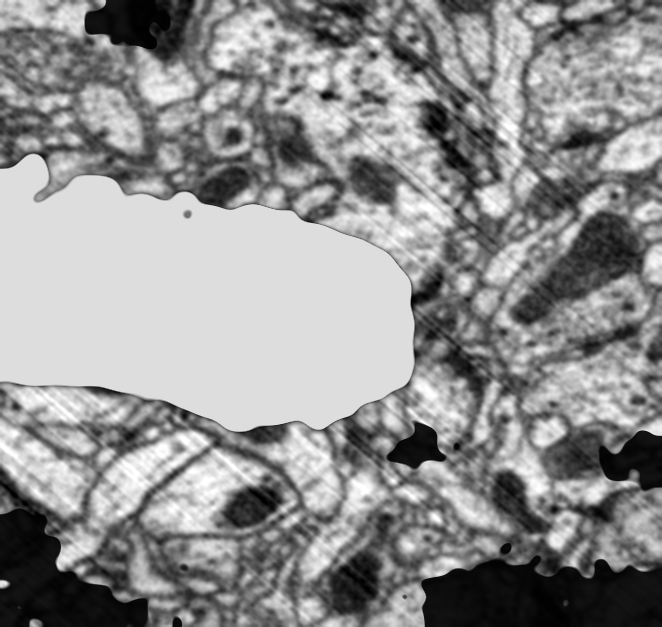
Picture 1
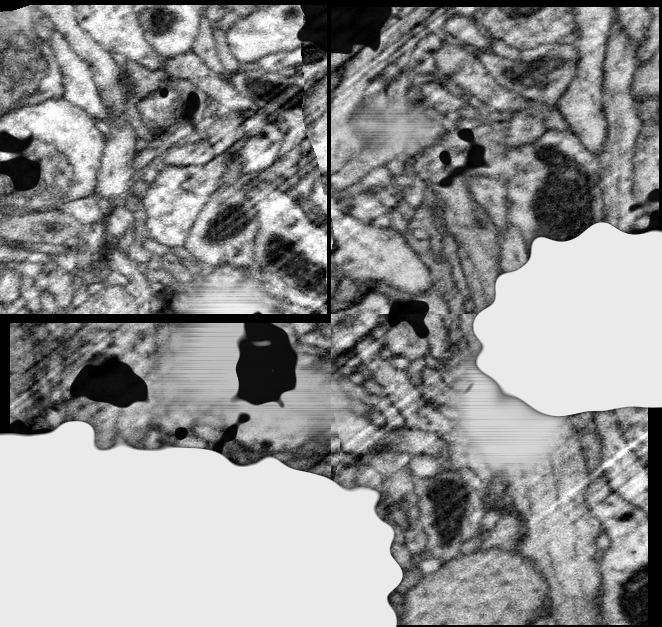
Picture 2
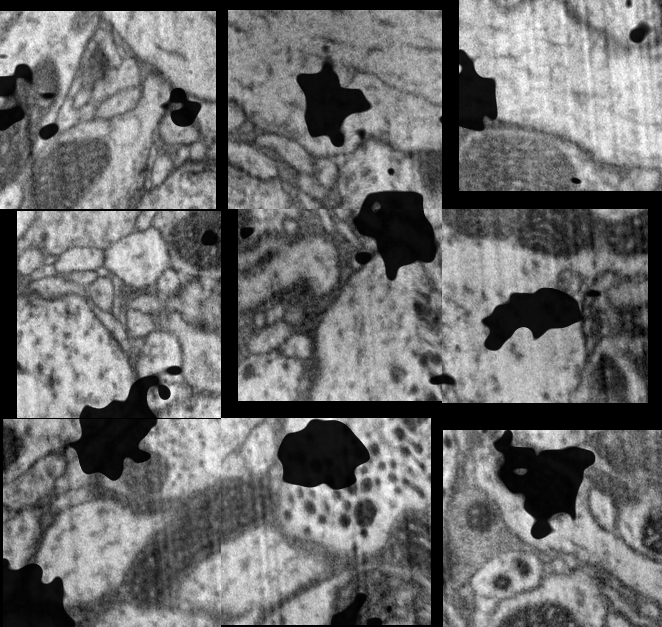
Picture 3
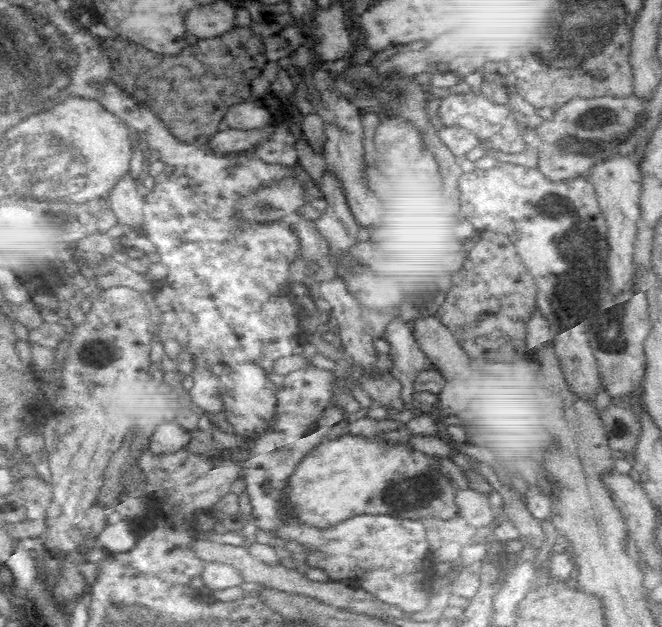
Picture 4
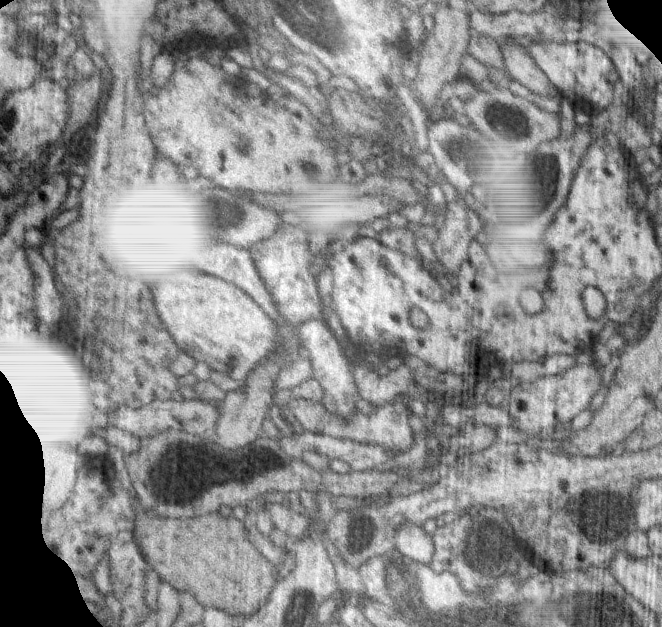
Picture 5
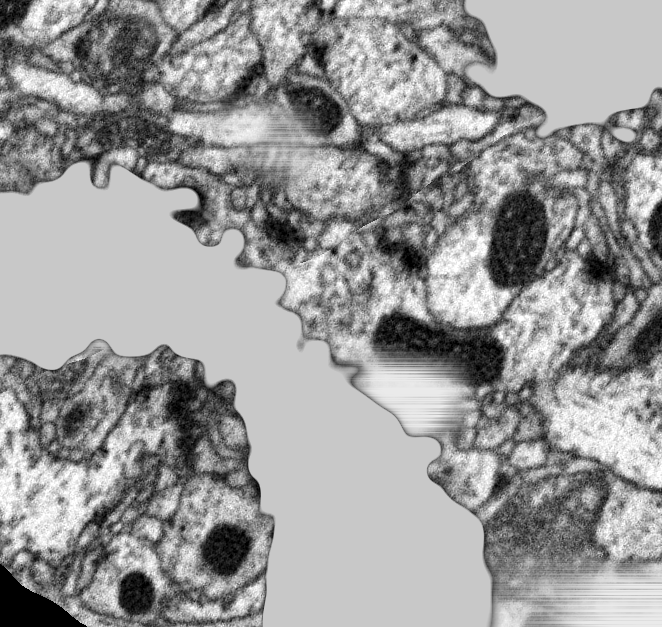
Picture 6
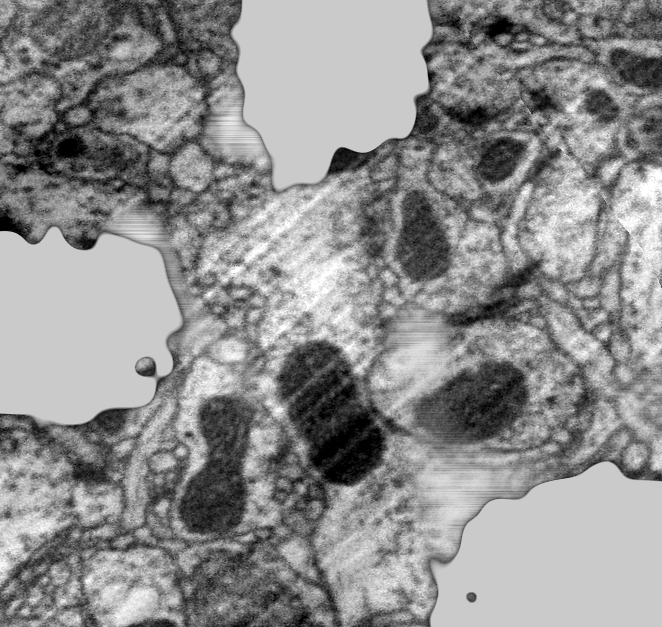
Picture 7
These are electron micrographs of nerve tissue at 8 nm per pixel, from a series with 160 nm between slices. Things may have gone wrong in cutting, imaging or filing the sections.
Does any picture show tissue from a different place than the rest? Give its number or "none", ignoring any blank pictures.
3

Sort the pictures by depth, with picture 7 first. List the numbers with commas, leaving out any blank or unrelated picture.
7, 6, 4, 2, 5, 1

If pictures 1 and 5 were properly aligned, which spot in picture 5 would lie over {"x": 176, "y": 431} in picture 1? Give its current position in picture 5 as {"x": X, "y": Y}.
{"x": 225, "y": 238}

